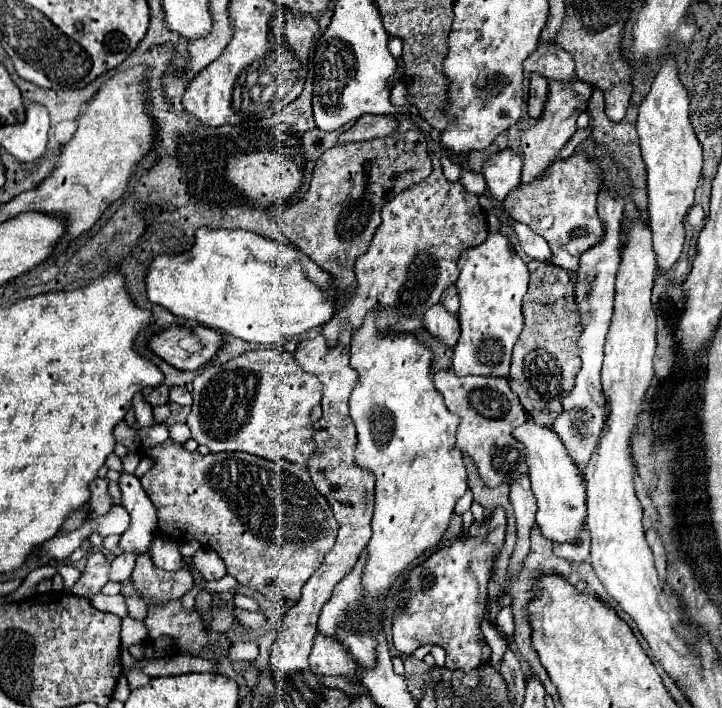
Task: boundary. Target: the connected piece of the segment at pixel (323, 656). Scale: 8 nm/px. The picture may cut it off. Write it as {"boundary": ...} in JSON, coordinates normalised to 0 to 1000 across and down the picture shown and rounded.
{"boundary":[[[440,895],[429,924],[429,946],[435,952],[474,955],[479,949],[490,949],[490,938],[485,938],[479,918],[468,904],[463,904],[463,898]]]}

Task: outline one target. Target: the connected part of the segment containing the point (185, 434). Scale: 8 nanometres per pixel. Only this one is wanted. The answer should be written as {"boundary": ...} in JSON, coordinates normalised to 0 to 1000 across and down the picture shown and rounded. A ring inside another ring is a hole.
{"boundary":[[[241,599],[233,605],[235,610],[235,621],[241,621],[241,627],[255,627],[263,619],[263,607],[258,599]]]}

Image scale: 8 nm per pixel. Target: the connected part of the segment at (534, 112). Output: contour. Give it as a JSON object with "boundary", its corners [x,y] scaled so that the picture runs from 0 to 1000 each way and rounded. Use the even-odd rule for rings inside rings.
{"boundary":[[[748,105],[734,107],[734,138],[731,138],[731,164],[745,167],[751,161],[751,147],[756,144],[759,113]]]}

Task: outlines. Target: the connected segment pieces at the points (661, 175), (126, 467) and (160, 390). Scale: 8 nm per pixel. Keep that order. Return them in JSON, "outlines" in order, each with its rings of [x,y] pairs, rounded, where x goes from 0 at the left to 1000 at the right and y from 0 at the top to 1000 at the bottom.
{"outlines":[[[[925,82],[906,110],[906,119],[892,138],[884,161],[884,192],[889,209],[889,226],[898,246],[898,319],[903,325],[906,356],[911,376],[928,381],[945,359],[947,347],[947,305],[958,294],[961,268],[972,240],[972,206],[967,203],[961,184],[956,181],[953,133],[945,124],[936,102],[936,88]]],[[[179,638],[170,648],[170,665],[177,669],[186,669],[193,653],[194,653],[194,643],[191,638]]],[[[224,542],[219,548],[213,548],[205,559],[202,559],[202,568],[211,571],[211,573],[219,573],[219,571],[230,571],[233,568],[233,554],[235,554],[235,545]]]]}

